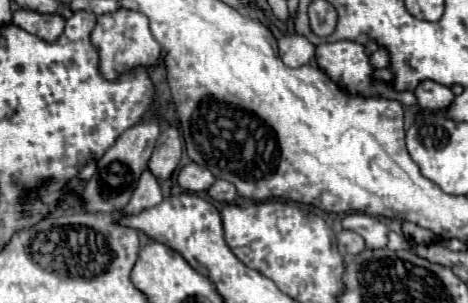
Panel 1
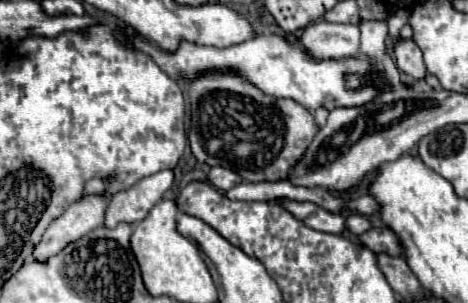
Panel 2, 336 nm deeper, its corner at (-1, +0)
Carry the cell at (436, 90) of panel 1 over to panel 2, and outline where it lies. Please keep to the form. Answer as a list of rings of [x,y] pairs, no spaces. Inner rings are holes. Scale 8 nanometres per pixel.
[[[400,40],[394,48],[396,56],[396,66],[404,74],[412,78],[426,78],[426,66],[424,66],[424,56],[420,48],[414,44],[414,40]]]

